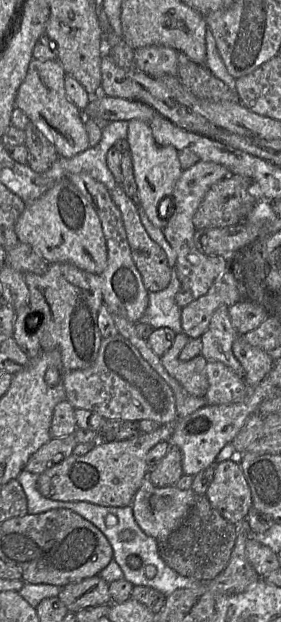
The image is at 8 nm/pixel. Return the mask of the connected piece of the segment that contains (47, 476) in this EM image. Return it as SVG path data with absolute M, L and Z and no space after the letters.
M175 423L161 425L150 433L142 433L136 438L113 442L97 442L97 445L85 455L71 455L58 464L39 474L37 490L48 499L62 502L90 502L100 506L127 507L148 478L147 454L158 443L169 441L175 430Z

